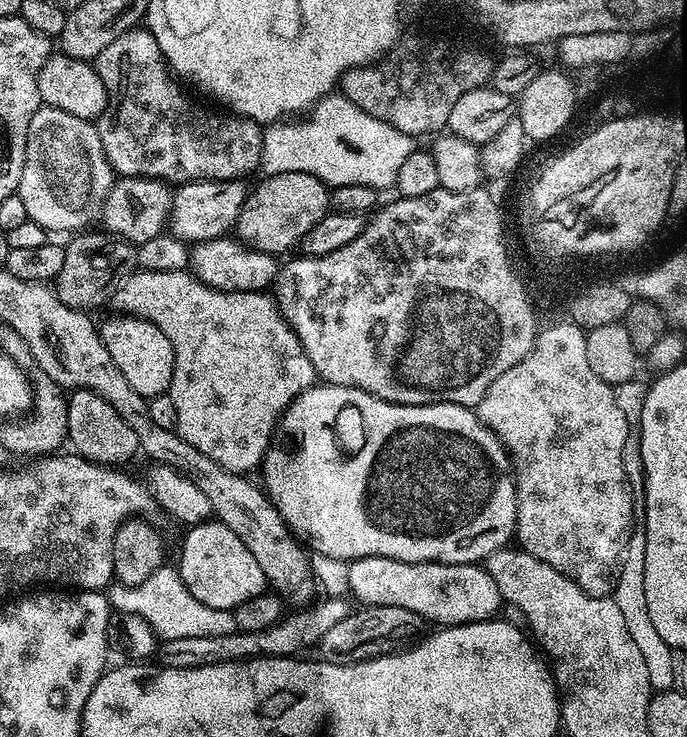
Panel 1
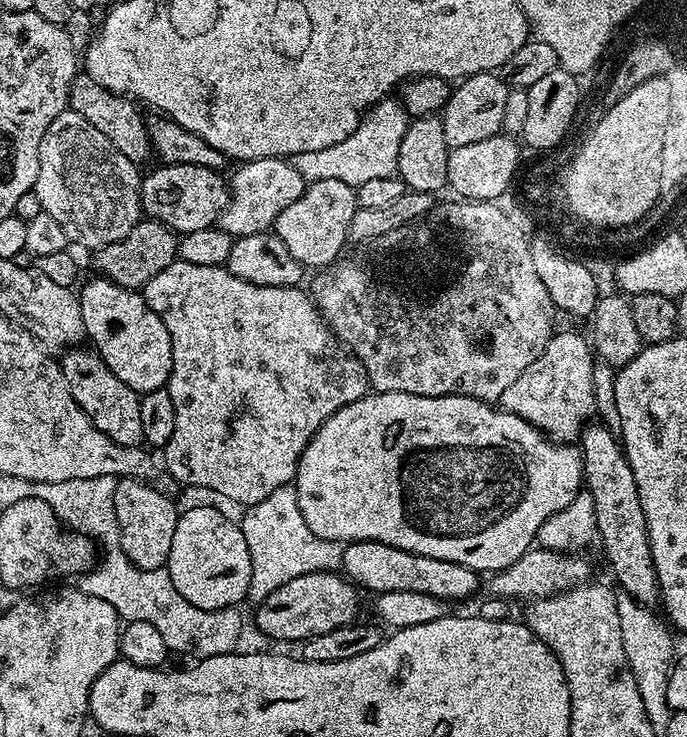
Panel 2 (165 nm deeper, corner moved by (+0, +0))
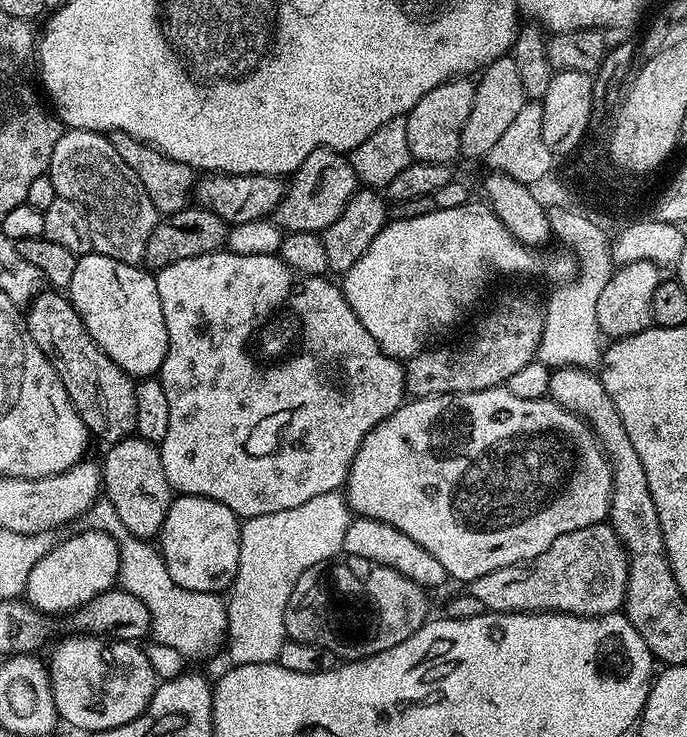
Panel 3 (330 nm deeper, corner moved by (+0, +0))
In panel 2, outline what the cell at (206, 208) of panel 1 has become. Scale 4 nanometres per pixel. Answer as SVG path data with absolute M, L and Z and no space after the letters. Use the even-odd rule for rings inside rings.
M282 156L258 158L243 161L237 168L240 169L230 176L228 205L218 221L218 227L233 238L269 231L275 225L278 214L302 198L306 181L298 170L294 170L291 159Z

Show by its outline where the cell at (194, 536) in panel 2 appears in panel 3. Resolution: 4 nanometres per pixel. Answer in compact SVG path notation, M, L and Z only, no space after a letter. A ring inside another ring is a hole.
M177 495L169 506L165 522L158 535L160 555L166 562L166 570L170 570L170 578L174 578L174 582L178 582L178 586L182 586L186 590L227 593L238 574L240 525L241 521L226 506L222 506L222 502L211 500L205 496Z

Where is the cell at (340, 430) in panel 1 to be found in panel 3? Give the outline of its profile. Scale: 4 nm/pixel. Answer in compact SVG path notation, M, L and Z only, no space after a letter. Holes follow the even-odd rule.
M501 386L481 392L422 396L401 404L398 410L394 410L394 414L390 414L390 418L386 418L377 428L366 434L348 472L346 499L356 516L369 516L378 522L386 522L402 530L402 534L410 534L410 538L414 538L418 546L426 546L426 550L430 550L430 554L434 554L434 558L442 562L453 581L456 579L471 582L502 566L538 558L542 550L552 545L554 538L562 538L562 534L570 534L570 530L582 530L586 526L605 523L612 501L612 468L608 465L608 458L600 448L592 427L581 416L575 416L550 398L518 398L510 394L507 386Z

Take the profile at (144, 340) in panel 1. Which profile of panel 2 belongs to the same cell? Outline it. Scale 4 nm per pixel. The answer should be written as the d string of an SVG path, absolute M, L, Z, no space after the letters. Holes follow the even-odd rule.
M103 278L92 280L78 295L82 306L84 335L91 347L130 386L138 393L153 392L167 385L172 370L172 343L162 318L150 310L143 295L135 288L123 288Z

